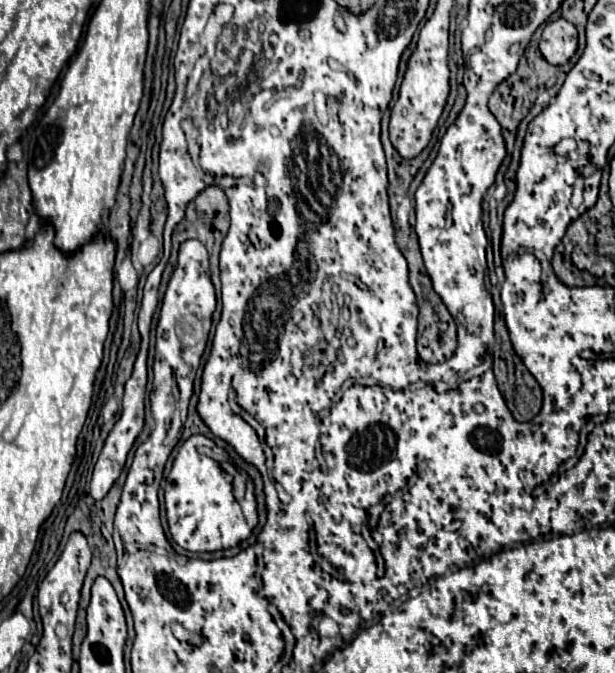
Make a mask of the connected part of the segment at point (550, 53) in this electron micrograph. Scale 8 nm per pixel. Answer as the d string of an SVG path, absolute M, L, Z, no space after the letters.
M566 19L550 21L540 39L540 53L550 65L566 65L578 49L578 31Z

